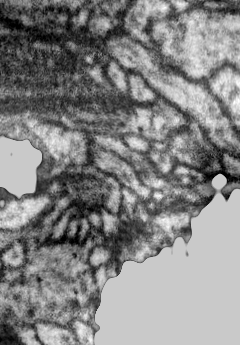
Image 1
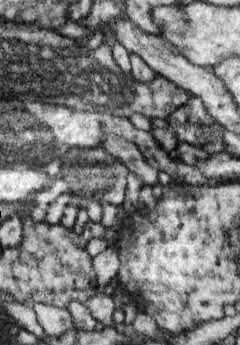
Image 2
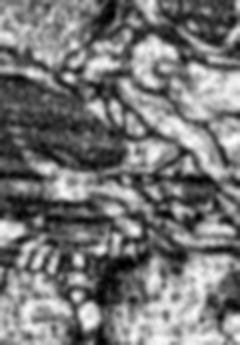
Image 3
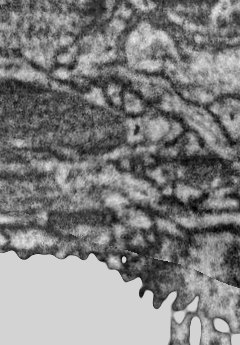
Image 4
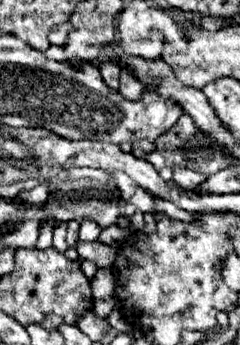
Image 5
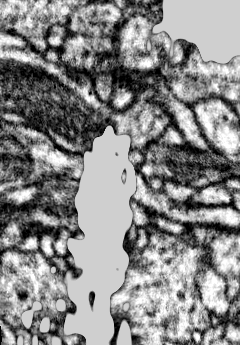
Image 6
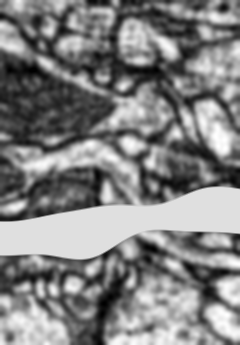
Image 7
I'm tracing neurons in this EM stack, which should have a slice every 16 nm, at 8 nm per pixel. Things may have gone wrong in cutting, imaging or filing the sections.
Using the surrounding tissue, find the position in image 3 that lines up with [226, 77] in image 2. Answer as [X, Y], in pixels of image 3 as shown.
[218, 131]

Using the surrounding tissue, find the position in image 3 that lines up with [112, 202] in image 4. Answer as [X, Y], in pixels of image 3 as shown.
[113, 213]

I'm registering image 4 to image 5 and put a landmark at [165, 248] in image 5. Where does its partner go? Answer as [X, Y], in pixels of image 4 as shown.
[193, 281]

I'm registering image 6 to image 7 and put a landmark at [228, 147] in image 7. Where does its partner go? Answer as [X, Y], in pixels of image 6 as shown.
[238, 146]

